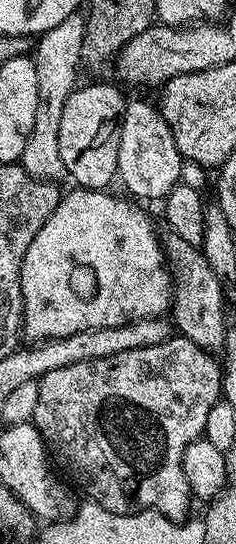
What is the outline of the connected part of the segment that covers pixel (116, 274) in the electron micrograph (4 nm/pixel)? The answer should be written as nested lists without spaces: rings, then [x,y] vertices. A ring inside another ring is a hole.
[[[78,186],[72,189],[60,195],[57,210],[45,218],[45,226],[37,230],[37,238],[29,242],[25,262],[21,262],[22,335],[26,339],[28,336],[31,342],[65,338],[90,328],[117,327],[134,320],[159,318],[170,309],[173,299],[169,261],[160,237],[155,237],[150,218],[139,209],[142,207],[130,199],[110,196],[107,190]]]

